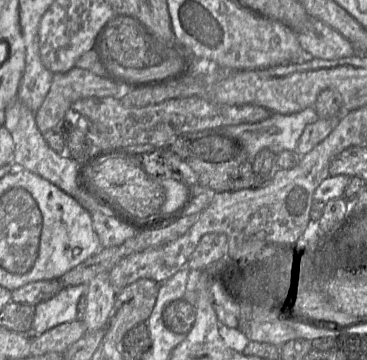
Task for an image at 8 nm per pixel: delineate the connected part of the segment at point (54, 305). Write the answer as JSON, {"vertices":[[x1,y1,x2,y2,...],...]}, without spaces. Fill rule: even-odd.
{"vertices":[[87,284,67,286,51,299,36,304,32,334,41,335,62,323,82,319,84,313,78,313,77,304,86,293]]}

